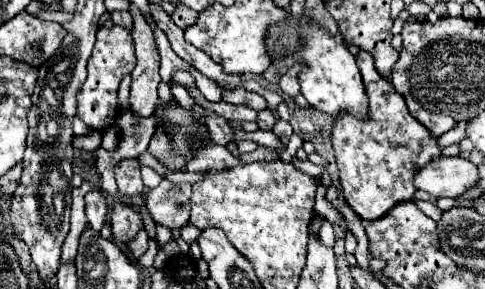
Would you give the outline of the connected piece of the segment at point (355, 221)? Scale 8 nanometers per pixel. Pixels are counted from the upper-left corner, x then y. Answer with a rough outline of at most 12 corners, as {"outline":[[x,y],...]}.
{"outline":[[336,186],[328,194],[334,208],[344,216],[348,230],[358,240],[358,264],[368,268],[366,232],[362,218],[340,198]]}

